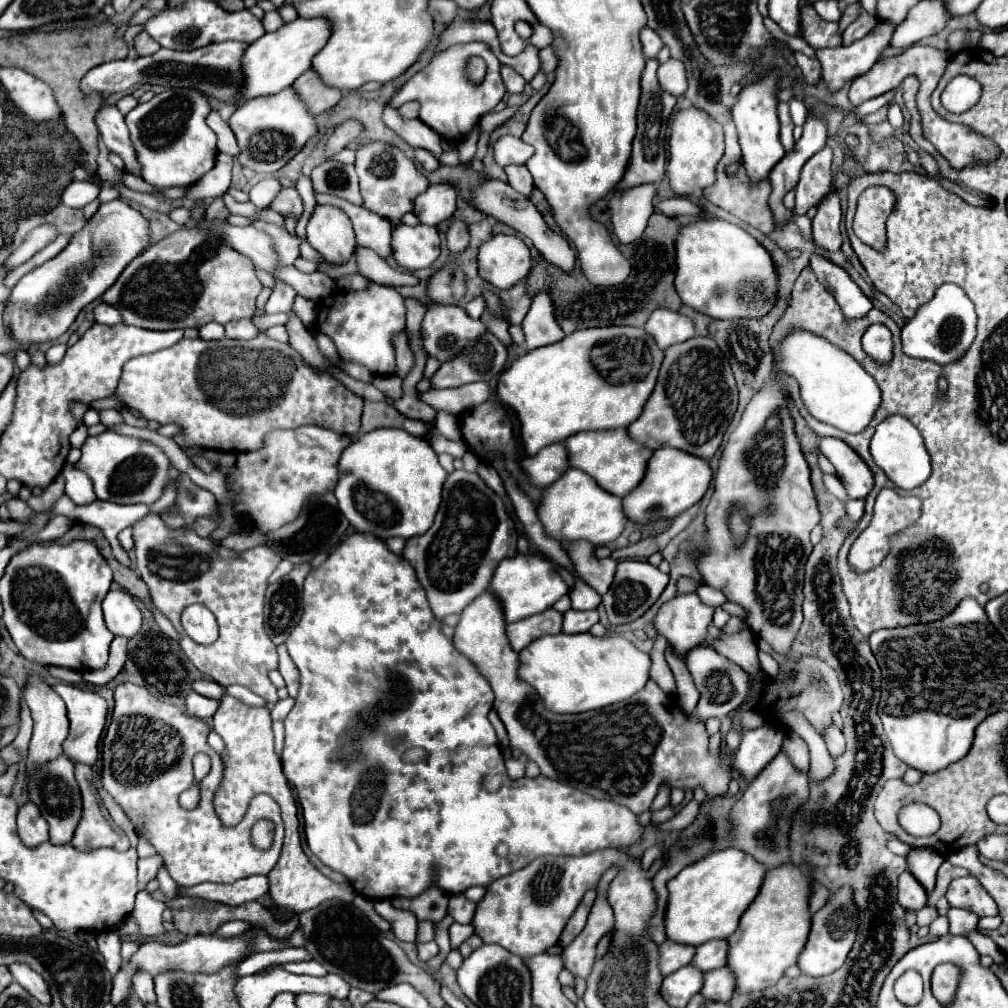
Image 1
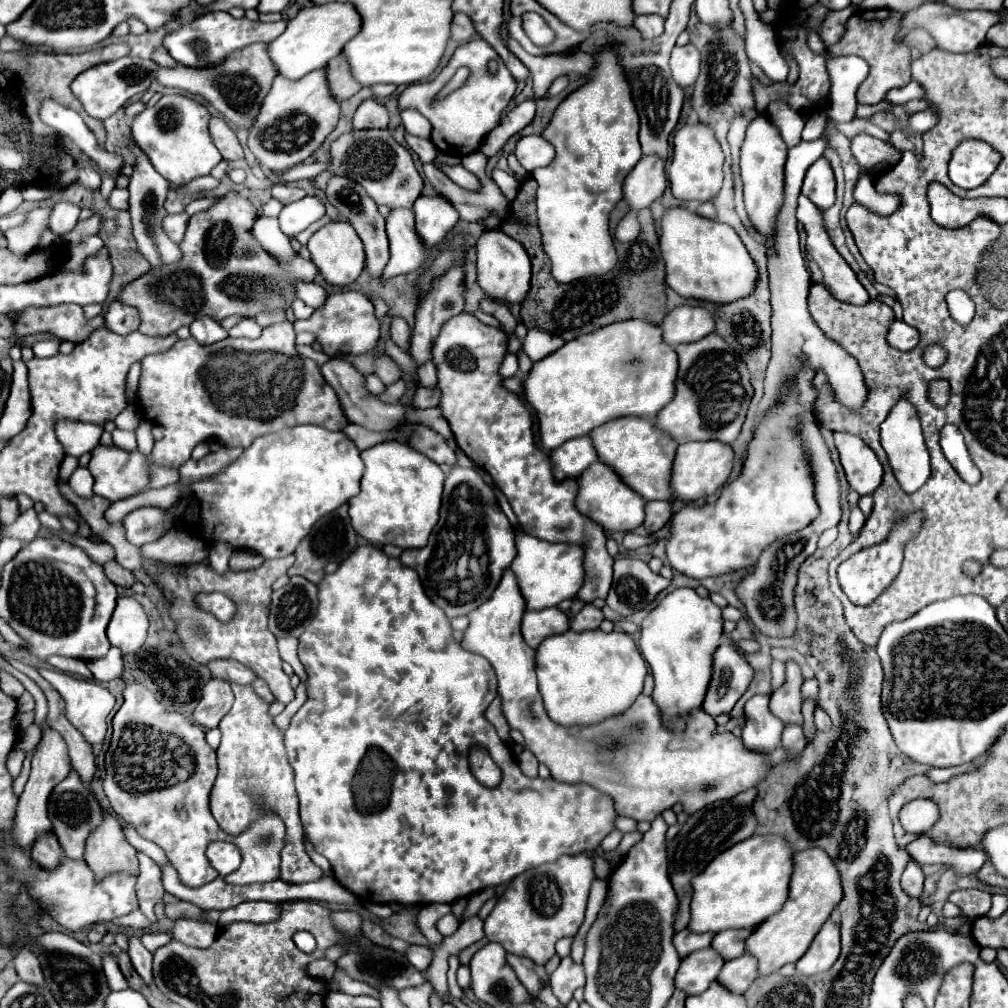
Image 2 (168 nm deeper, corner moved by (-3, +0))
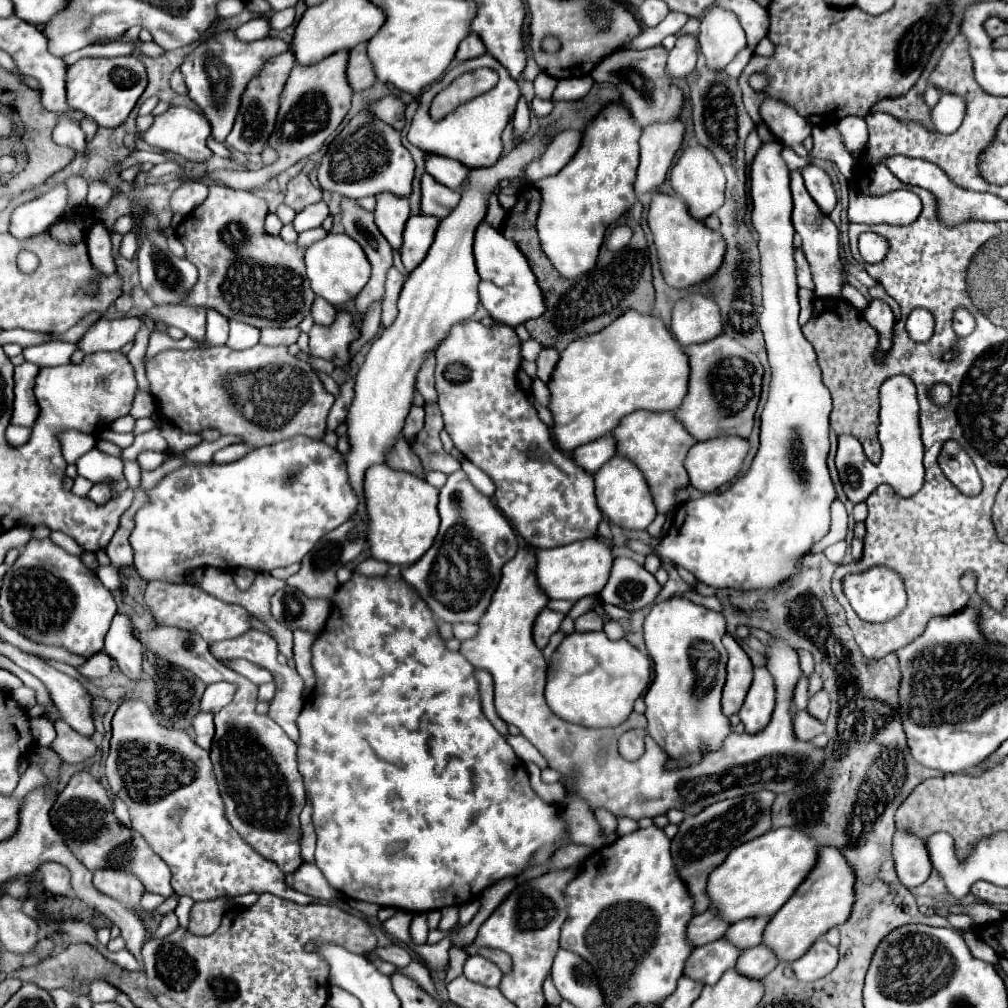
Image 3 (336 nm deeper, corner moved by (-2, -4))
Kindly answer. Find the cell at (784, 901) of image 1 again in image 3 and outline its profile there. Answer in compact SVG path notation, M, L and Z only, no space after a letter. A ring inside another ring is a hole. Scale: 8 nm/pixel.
M819 847L817 863L805 877L805 881L797 887L791 899L779 909L767 923L763 931L763 945L769 947L779 963L791 963L799 959L821 935L825 935L831 927L847 921L853 903L853 871L839 855L835 847Z

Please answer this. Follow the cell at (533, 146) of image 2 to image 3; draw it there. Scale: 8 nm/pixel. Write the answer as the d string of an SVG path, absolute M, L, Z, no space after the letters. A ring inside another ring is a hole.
M561 131L561 133L553 135L549 139L549 143L545 145L543 153L527 165L525 179L535 183L547 175L559 173L565 167L565 163L569 163L571 155L577 151L579 133L581 131Z

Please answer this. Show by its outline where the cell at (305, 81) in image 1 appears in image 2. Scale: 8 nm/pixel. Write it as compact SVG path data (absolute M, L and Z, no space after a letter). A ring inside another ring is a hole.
M338 55L328 63L328 81L330 81L330 91L338 101L350 99L354 93L358 93L362 87L356 83L348 59L344 55Z

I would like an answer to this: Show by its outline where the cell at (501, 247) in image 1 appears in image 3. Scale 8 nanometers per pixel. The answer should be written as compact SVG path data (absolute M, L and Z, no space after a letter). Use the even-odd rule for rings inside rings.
M481 223L475 231L473 253L475 253L477 271L481 277L481 283L479 283L481 303L497 323L517 327L529 319L539 317L545 311L543 295L539 291L537 279L525 255L519 251L519 247L513 241L505 239L501 231L495 231L491 225Z

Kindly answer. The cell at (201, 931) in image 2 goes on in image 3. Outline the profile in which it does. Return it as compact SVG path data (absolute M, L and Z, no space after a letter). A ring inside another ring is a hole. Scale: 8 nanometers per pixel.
M180 896L175 909L178 922L181 927L188 927L189 913L194 901L188 896Z

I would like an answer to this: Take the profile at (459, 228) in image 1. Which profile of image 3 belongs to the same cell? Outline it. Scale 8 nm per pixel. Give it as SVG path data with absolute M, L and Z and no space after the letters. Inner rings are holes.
M429 351L419 373L417 373L417 391L423 395L427 403L437 401L435 393L435 379L433 379L433 369L435 369L435 351Z

